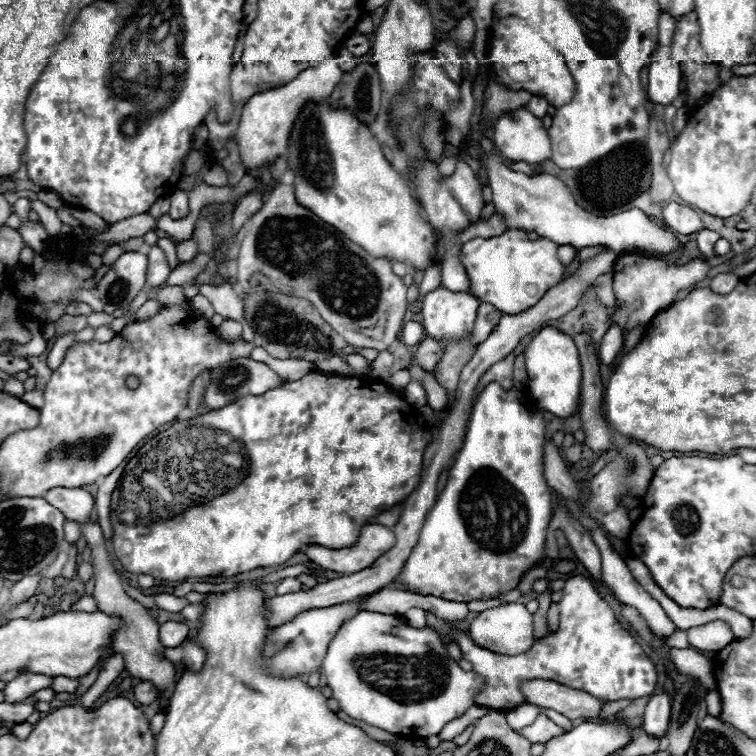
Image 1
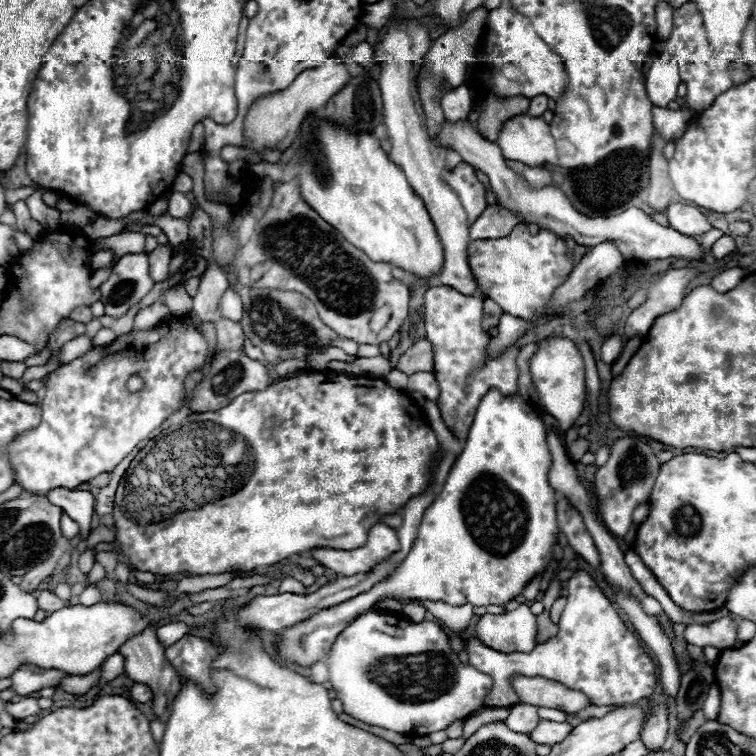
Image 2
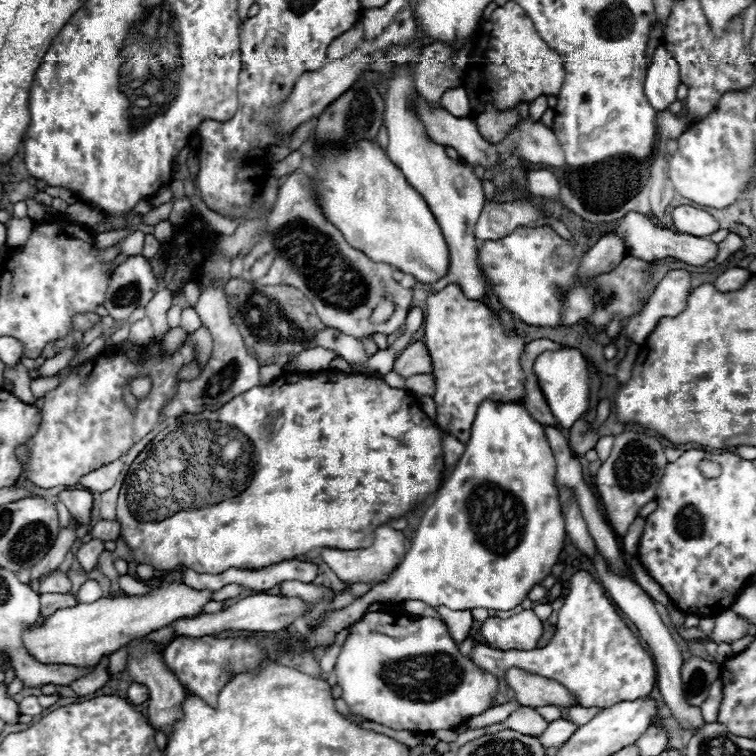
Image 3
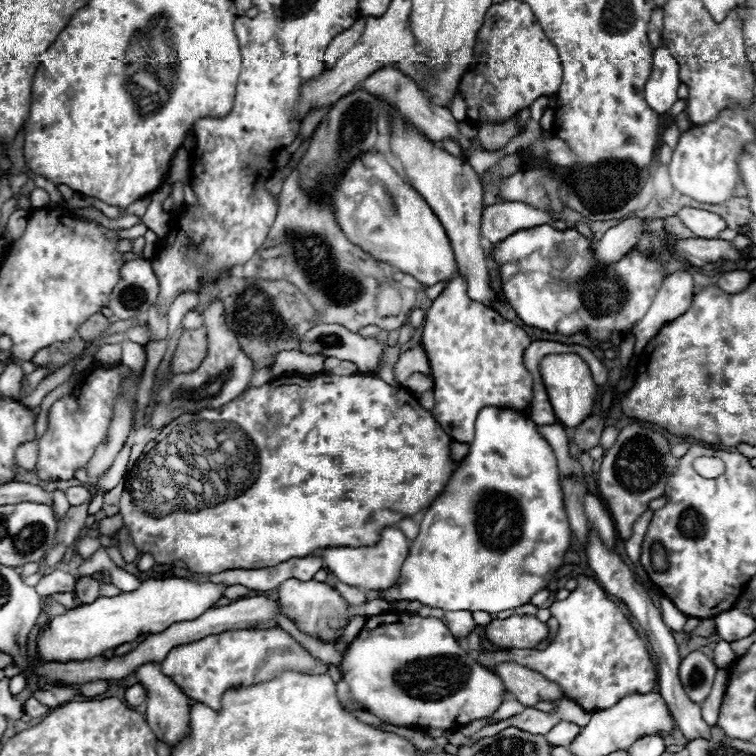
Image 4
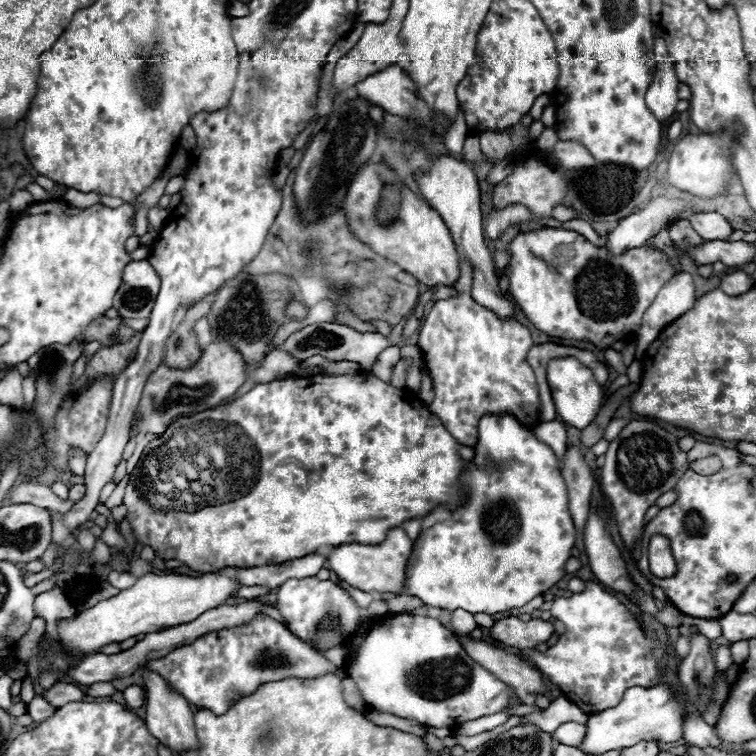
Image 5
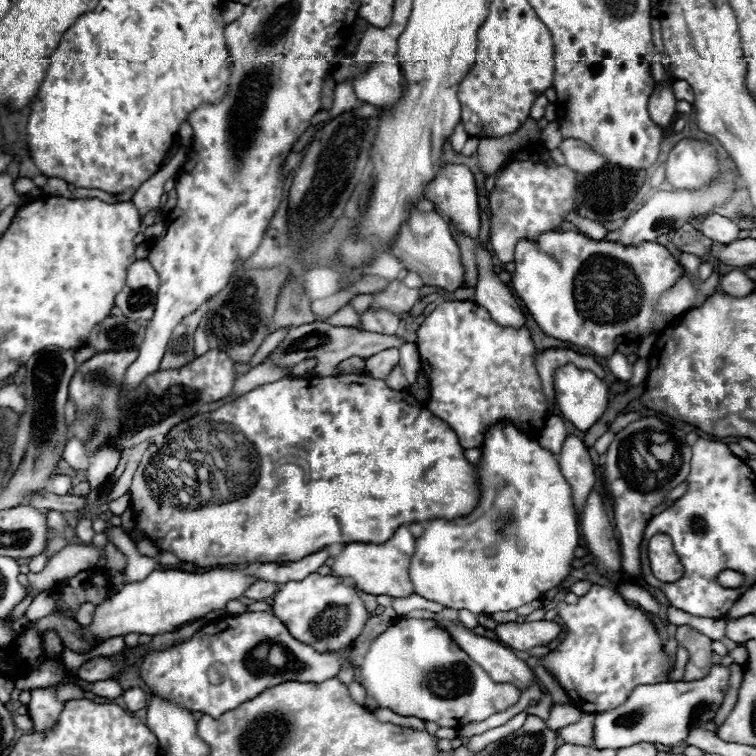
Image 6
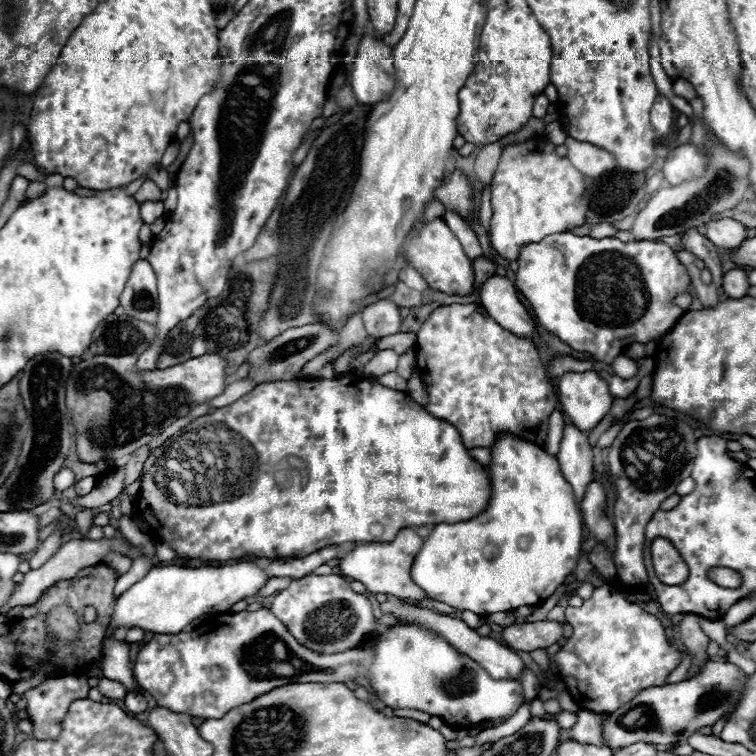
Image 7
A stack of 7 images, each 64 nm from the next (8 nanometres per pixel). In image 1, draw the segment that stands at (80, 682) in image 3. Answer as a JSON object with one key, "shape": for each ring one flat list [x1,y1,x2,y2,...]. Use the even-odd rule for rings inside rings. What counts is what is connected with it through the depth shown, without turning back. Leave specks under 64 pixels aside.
{"shape":[[56,676,50,688,54,692,70,692,70,694,74,694,76,688,78,688,78,680,76,678,72,680,72,678,66,678,66,676]]}

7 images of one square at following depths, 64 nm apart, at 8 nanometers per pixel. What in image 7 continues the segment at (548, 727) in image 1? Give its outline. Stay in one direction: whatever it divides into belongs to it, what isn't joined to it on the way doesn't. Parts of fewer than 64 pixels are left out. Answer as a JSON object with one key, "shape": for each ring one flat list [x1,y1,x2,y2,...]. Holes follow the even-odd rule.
{"shape":[[580,710,578,722,570,728,570,740,576,740,580,744,602,744,602,726,600,726,600,714]]}

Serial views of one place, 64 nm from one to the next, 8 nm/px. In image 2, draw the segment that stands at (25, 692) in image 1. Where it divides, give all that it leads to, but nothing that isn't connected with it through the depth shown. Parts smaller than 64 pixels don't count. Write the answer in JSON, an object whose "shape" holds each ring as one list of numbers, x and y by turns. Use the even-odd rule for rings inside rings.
{"shape":[[24,664,22,668,18,668,18,676,12,676,12,690,16,696,30,696,32,692,38,692,42,688,54,688,58,686,58,682,68,676,64,672,58,670,42,670,30,664]]}

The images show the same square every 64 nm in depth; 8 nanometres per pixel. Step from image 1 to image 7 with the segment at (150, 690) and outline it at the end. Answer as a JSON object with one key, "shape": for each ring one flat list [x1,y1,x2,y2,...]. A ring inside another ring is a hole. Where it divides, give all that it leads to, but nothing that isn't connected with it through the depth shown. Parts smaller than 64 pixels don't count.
{"shape":[[128,692,124,702,126,702,126,710,132,714,140,714,148,708,148,702,146,702,144,694,140,694,140,692]]}

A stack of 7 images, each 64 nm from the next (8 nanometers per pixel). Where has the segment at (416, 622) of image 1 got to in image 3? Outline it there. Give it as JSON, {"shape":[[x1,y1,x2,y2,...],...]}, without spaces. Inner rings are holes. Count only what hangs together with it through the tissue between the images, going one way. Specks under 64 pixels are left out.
{"shape":[[406,600,406,602,402,604,402,610,404,610,406,614,414,616,414,618,420,618,422,612,424,612,424,608,426,608,426,604,424,604,424,602,418,602,418,600]]}

